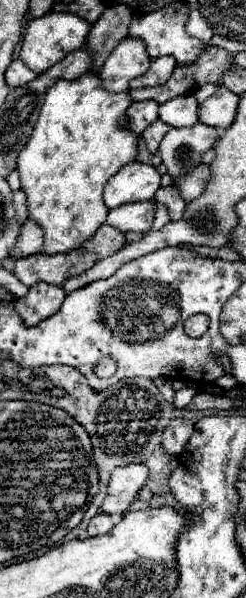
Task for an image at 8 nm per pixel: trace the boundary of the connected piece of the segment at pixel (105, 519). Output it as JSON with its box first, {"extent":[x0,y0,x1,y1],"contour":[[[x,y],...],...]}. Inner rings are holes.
{"extent":[88,515,114,537],"contour":[[[98,515],[96,519],[92,519],[92,521],[90,521],[88,533],[90,533],[90,537],[96,537],[96,535],[100,535],[100,533],[108,531],[112,525],[114,525],[114,521],[112,521],[112,517],[110,517],[110,515]]]}

